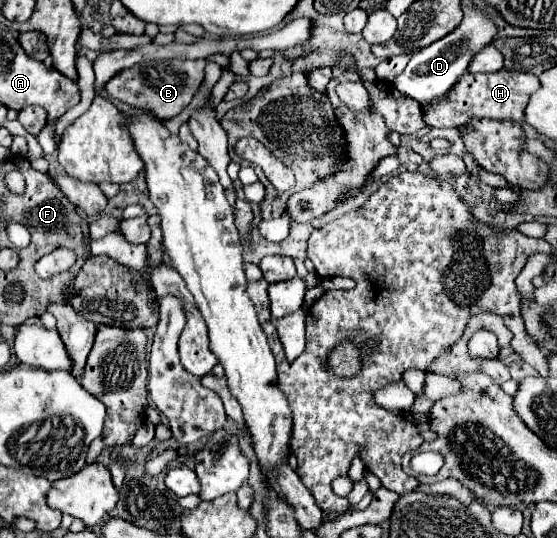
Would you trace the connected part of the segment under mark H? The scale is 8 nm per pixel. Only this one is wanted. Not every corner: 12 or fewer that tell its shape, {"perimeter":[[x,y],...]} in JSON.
{"perimeter":[[465,73],[423,109],[427,127],[521,121],[531,73]]}

